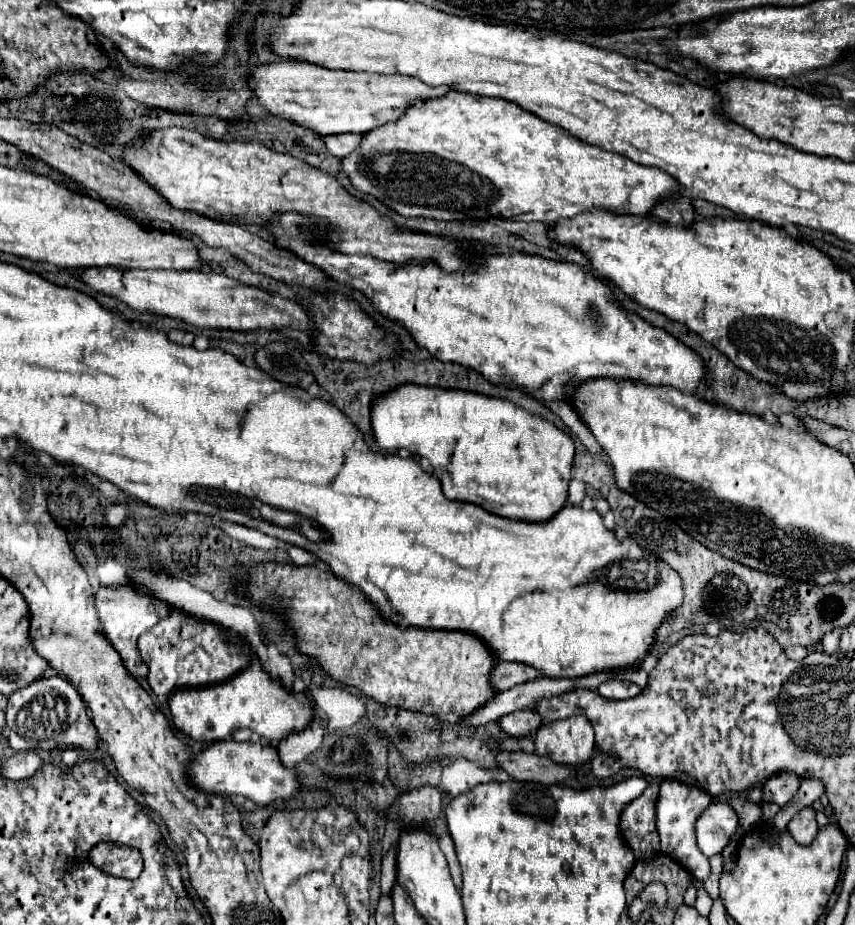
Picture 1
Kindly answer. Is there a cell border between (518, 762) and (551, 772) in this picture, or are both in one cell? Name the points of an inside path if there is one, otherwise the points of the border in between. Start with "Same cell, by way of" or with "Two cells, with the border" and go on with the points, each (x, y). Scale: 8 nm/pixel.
Same cell, by way of (535, 768)

